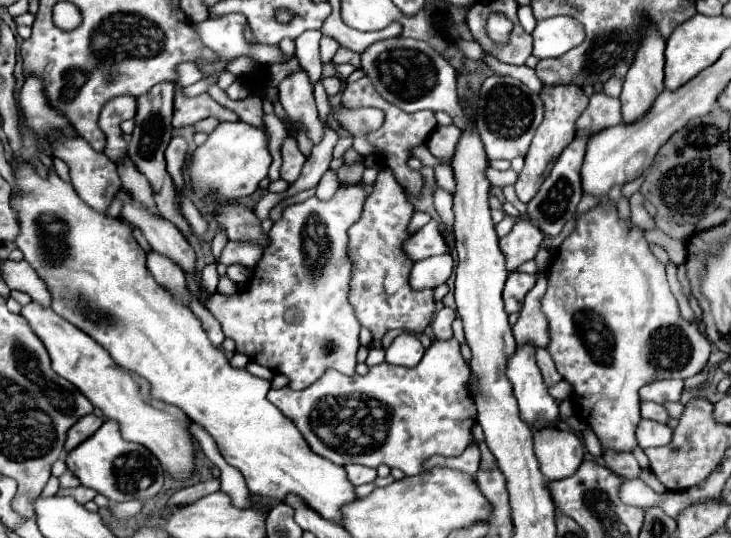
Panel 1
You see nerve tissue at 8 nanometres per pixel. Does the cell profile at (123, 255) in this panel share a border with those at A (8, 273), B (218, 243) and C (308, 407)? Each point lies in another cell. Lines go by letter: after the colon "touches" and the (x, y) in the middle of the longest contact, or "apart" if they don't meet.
A: touches (41, 278)
B: apart
C: touches (300, 432)

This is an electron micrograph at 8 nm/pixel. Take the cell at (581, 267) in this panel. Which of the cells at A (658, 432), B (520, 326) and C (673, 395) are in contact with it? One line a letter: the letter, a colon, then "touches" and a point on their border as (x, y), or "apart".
A: touches (635, 432)
B: touches (542, 312)
C: touches (657, 379)

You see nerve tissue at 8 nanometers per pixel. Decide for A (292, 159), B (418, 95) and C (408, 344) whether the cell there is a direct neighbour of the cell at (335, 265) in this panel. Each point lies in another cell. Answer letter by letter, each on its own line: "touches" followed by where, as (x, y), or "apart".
A: apart
B: apart
C: apart

